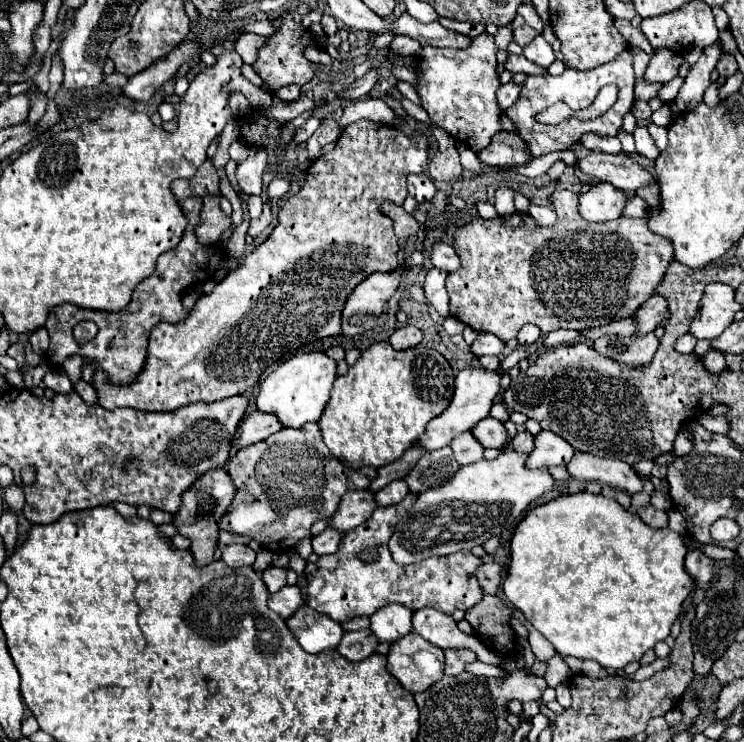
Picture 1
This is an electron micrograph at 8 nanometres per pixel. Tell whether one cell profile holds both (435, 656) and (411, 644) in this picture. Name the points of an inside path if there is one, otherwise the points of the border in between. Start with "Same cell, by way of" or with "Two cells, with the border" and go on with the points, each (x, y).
Same cell, by way of (436, 652)

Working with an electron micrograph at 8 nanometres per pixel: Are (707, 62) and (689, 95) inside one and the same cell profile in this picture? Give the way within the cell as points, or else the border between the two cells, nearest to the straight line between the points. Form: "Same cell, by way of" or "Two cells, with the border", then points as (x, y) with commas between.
Same cell, by way of (696, 79)

